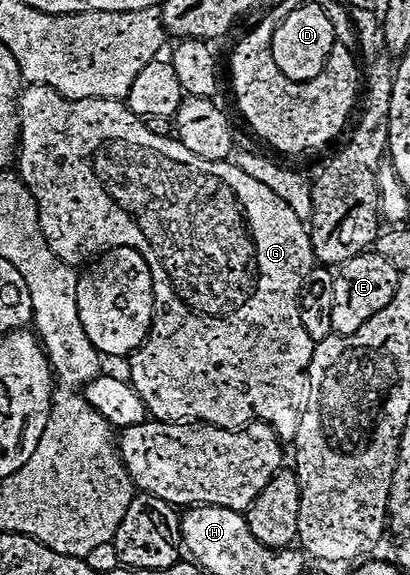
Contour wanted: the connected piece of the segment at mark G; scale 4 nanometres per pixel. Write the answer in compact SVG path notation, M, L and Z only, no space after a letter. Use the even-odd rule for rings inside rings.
M28 84L18 97L18 164L19 160L20 168L18 167L18 175L24 181L25 186L30 190L30 194L34 198L36 209L38 210L38 218L40 219L40 229L44 236L156 236L156 244L152 244L152 267L149 268L150 278L152 279L152 329L148 332L148 336L144 339L143 344L135 352L131 353L130 361L132 360L132 365L129 366L128 373L126 373L133 390L136 391L138 398L144 403L145 413L153 420L162 420L165 422L199 422L202 424L213 424L216 428L230 428L233 430L259 422L270 425L280 441L295 441L300 414L306 399L308 367L312 361L312 350L314 347L314 343L306 330L302 330L302 318L300 317L300 305L298 303L300 287L304 285L304 279L314 267L312 238L305 221L300 220L298 214L294 214L294 210L290 210L290 206L286 206L286 202L282 202L282 198L278 198L278 194L274 194L274 190L270 190L270 186L258 182L258 178L250 178L250 174L243 172L237 164L232 163L231 159L206 161L202 157L199 157L198 154L192 154L186 146L180 144L171 135L163 136L162 134L154 134L154 130L150 130L147 123L141 117L134 115L130 111L123 99L74 100L69 102L66 97L58 94L50 86L46 86L45 84Z

